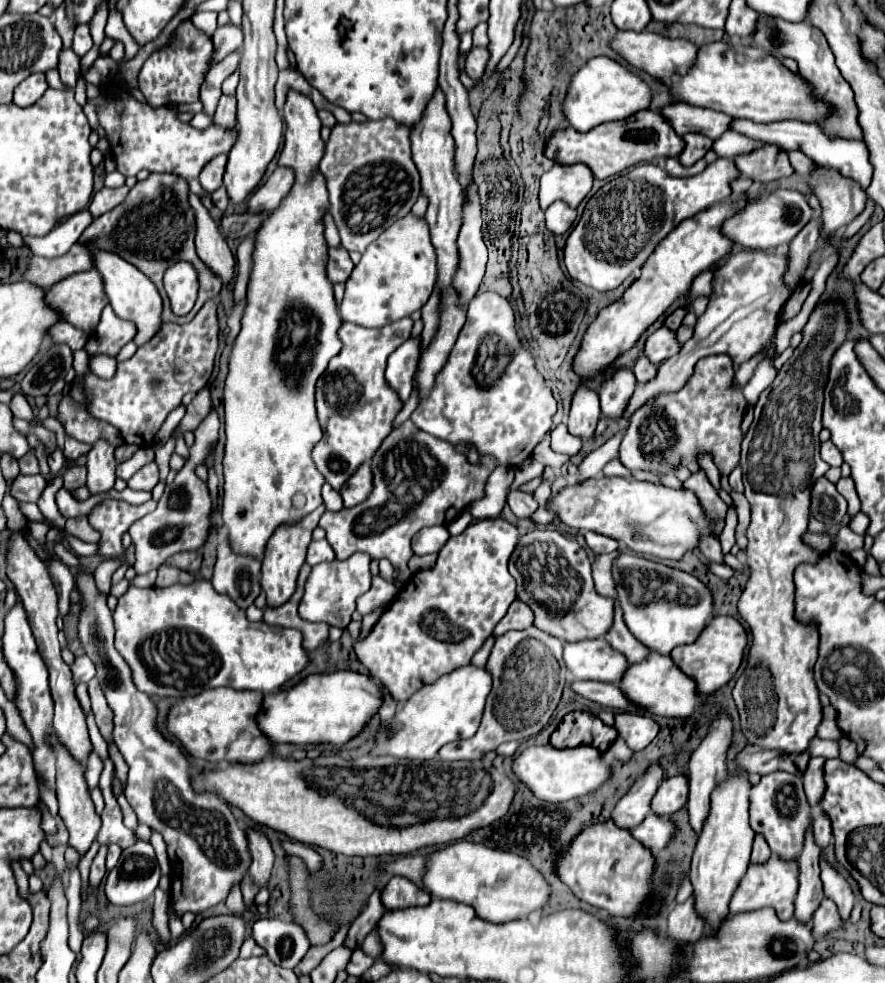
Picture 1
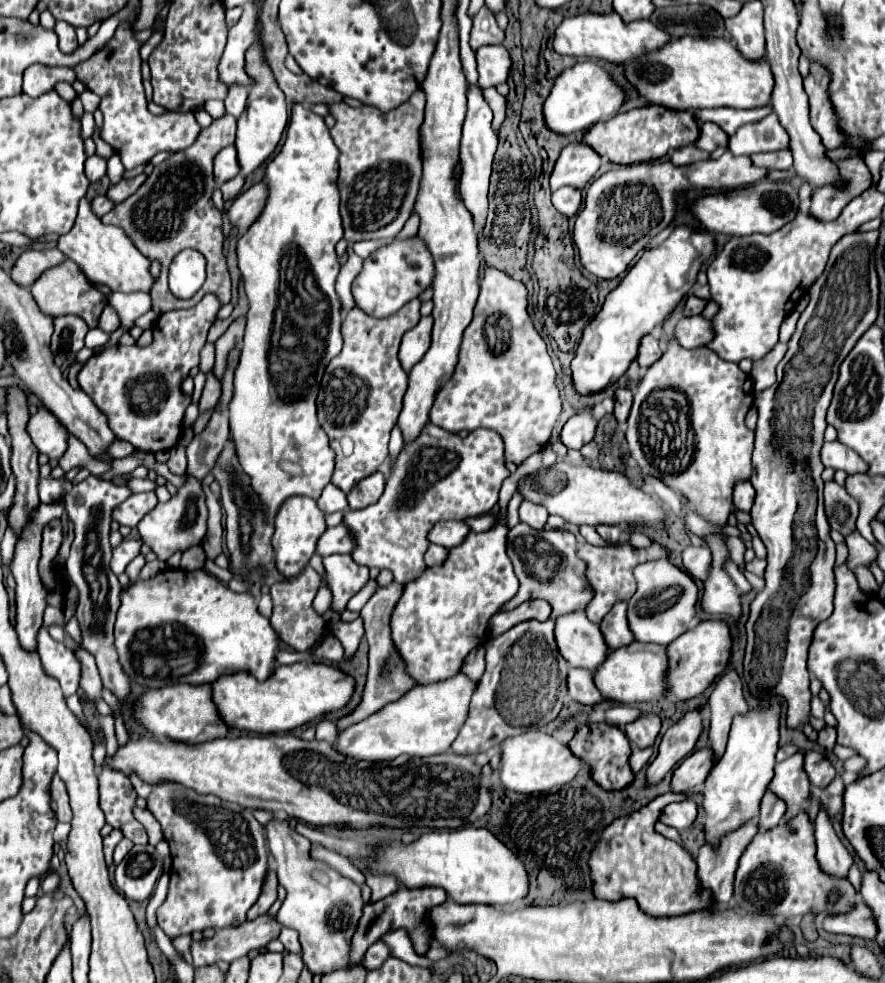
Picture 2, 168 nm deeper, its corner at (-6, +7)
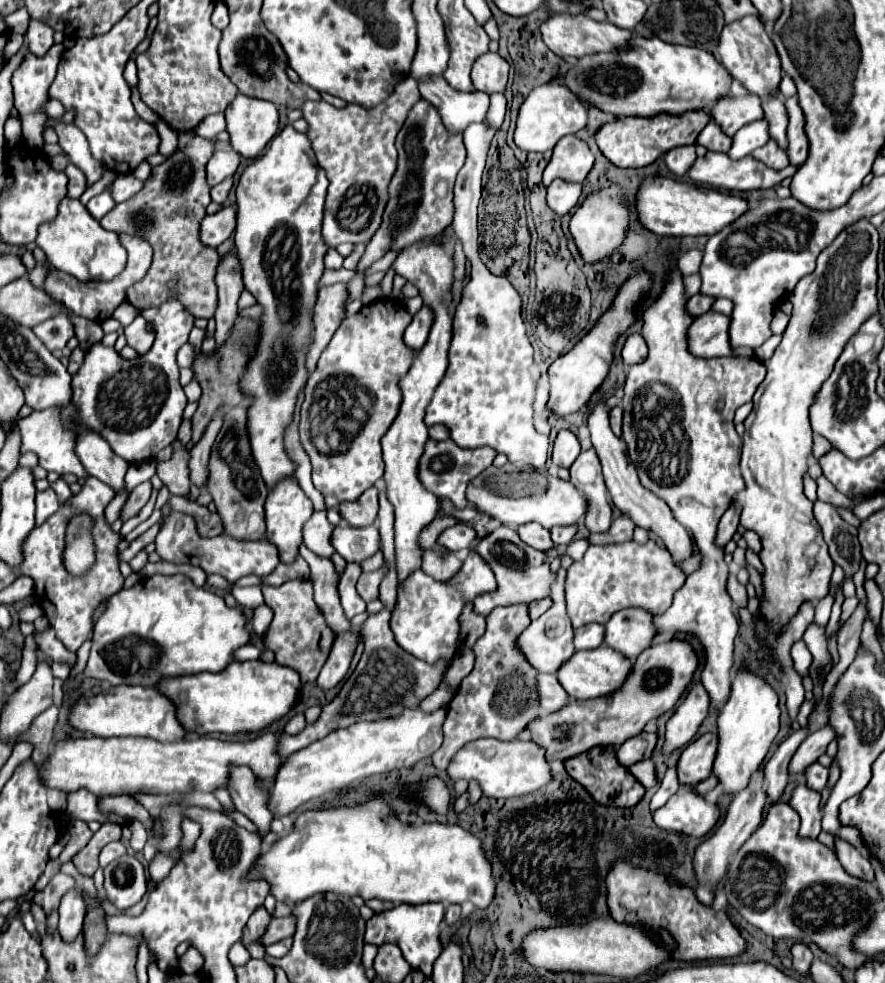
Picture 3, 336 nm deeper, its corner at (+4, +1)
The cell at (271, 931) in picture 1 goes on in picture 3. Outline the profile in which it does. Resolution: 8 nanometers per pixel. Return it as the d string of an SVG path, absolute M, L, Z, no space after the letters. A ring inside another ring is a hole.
M284 938L284 940L276 942L276 944L266 946L266 954L268 954L270 958L282 958L282 956L290 950L290 946L292 946L292 938Z

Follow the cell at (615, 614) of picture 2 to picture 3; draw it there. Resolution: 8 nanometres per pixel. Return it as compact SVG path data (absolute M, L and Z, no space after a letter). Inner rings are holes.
M586 624L574 632L574 648L576 650L592 650L602 644L602 626Z

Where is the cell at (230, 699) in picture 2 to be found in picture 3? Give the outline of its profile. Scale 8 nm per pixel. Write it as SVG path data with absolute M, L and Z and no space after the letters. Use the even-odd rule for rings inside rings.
M262 660L250 662L230 662L222 672L210 674L190 674L186 678L162 678L156 690L162 692L174 708L178 708L176 718L188 734L238 734L238 732L260 732L272 722L278 722L296 704L302 682L298 672L276 662L266 664ZM228 666L234 666L228 672Z

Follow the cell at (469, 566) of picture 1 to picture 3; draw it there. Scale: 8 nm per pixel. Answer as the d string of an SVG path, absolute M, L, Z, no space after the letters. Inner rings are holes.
M470 550L454 582L434 582L434 578L430 578L428 574L416 570L406 582L402 582L402 586L398 586L398 604L390 620L390 628L396 636L396 642L406 652L426 662L452 658L456 652L458 614L462 612L462 606L466 602L472 602L474 596L494 590L494 586L496 582L490 566L486 566L486 562L482 562L482 558L474 554L474 550Z

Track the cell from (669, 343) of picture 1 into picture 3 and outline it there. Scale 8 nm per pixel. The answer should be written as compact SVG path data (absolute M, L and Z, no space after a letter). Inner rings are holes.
M710 310L698 316L688 330L690 352L702 358L733 356L728 326L730 326L730 316L726 314Z

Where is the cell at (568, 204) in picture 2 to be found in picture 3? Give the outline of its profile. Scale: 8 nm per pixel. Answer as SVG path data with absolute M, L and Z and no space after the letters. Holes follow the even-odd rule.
M562 178L552 180L548 186L548 206L558 214L568 214L580 198L580 184L578 182L566 182Z

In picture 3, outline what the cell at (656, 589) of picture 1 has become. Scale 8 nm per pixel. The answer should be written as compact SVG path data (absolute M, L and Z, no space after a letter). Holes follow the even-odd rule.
M626 608L620 610L606 622L604 626L604 644L626 656L628 660L638 658L638 654L650 646L654 638L654 624L652 614L644 610Z

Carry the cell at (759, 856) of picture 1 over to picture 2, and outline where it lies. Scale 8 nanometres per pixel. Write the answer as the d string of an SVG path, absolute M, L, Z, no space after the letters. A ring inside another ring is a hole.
M766 792L764 800L762 800L762 808L760 808L758 830L768 832L768 830L776 828L780 824L782 816L784 816L784 804L780 804L780 800L776 800L776 796L770 796L770 792Z

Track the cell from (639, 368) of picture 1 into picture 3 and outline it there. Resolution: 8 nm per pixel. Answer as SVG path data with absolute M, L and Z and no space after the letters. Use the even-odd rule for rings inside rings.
M638 332L630 334L630 336L626 338L624 348L622 348L622 358L624 358L624 364L628 364L628 366L638 364L638 362L642 362L642 360L646 358L646 354L648 354L648 348L646 348L644 338L642 338Z

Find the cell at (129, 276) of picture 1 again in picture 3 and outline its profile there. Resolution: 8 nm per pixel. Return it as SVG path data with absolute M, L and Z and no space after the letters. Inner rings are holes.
M62 198L62 202L58 204L56 218L38 228L36 244L44 250L48 260L58 270L78 280L114 278L126 266L126 250L120 246L118 234L104 230L100 222L90 216L86 206L74 198Z

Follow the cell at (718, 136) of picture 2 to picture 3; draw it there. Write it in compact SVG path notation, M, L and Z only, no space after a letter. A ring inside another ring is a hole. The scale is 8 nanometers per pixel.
M710 122L698 136L698 144L706 146L712 152L728 152L732 146L732 138L726 136L722 130L718 130L718 126L714 126L714 122Z

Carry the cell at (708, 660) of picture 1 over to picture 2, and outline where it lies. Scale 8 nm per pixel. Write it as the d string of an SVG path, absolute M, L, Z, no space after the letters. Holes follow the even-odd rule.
M706 620L700 622L692 632L684 632L684 636L676 638L676 642L666 646L668 654L668 694L674 694L678 700L688 700L694 696L700 696L730 664L732 658L732 634L730 626L724 620Z

